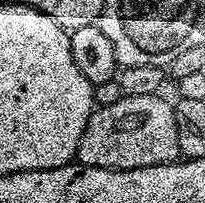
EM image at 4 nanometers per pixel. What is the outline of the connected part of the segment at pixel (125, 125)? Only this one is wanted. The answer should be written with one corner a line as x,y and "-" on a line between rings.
159,93
144,96
128,96
118,100
118,104
110,104
93,109
90,120
86,124
86,132
82,132
82,140
76,149
75,161
82,166
97,166
107,170
129,170
130,168
146,168
167,162
177,161
181,157
178,144
178,124
173,103
167,102

